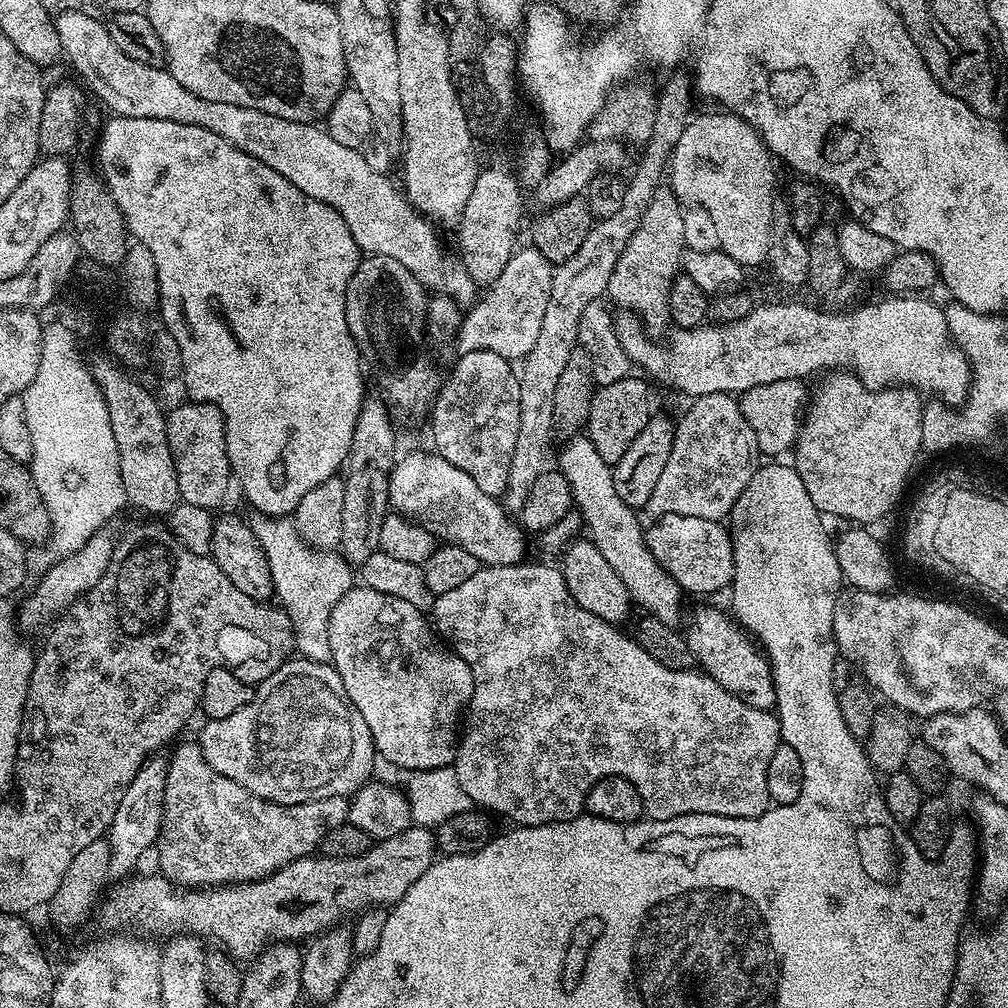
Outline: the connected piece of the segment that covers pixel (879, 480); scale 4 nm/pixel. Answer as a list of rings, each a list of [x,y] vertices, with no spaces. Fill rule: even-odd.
[[[828,374],[823,377],[824,384],[820,384],[811,393],[806,404],[806,411],[802,417],[800,432],[796,436],[794,453],[794,467],[800,473],[802,482],[806,486],[806,494],[810,494],[810,502],[820,513],[836,514],[841,521],[851,522],[856,526],[872,526],[875,520],[880,520],[896,504],[896,499],[904,492],[904,487],[908,484],[908,475],[912,472],[912,467],[916,464],[916,455],[922,452],[922,422],[925,405],[921,393],[911,386],[893,386],[891,388],[881,388],[879,390],[866,390],[864,385],[859,383],[855,376],[851,374]]]

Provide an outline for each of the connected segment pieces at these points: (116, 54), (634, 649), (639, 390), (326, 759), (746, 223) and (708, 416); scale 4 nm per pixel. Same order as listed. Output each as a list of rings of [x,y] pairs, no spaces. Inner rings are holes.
[[[62,12],[55,17],[55,22],[63,59],[72,63],[73,70],[81,76],[79,79],[83,87],[91,95],[93,92],[109,108],[112,116],[162,118],[170,122],[197,124],[218,134],[218,138],[226,138],[226,142],[238,146],[238,150],[250,154],[250,158],[258,158],[258,162],[266,162],[270,170],[278,170],[278,174],[282,174],[286,182],[294,182],[294,186],[298,186],[302,194],[338,210],[338,214],[342,214],[342,222],[350,226],[350,234],[354,234],[354,242],[359,246],[361,253],[385,256],[394,258],[394,262],[402,262],[402,266],[406,266],[406,270],[410,270],[410,274],[416,279],[417,285],[424,287],[425,284],[426,287],[433,288],[431,290],[433,293],[448,296],[461,306],[471,305],[477,299],[478,285],[470,278],[463,260],[459,255],[452,253],[451,256],[440,245],[432,230],[433,225],[417,212],[398,187],[397,181],[395,184],[388,172],[374,170],[362,154],[342,146],[342,142],[337,142],[323,127],[315,123],[290,122],[286,118],[278,118],[274,114],[266,114],[262,110],[246,106],[230,106],[230,102],[206,102],[206,98],[190,94],[190,90],[186,90],[186,86],[182,86],[178,78],[168,73],[167,67],[146,66],[146,62],[134,62],[134,58],[122,54],[122,50],[114,46],[114,38],[110,38],[107,23],[103,19],[81,12]]]
[[[548,562],[528,563],[482,566],[478,574],[462,582],[462,586],[435,597],[430,609],[435,631],[447,641],[452,651],[462,657],[474,674],[474,690],[466,709],[466,723],[458,740],[454,761],[458,783],[462,785],[462,790],[466,790],[473,805],[505,813],[512,819],[513,825],[533,828],[539,824],[550,824],[553,820],[573,820],[584,812],[586,794],[599,780],[607,776],[621,776],[634,782],[638,794],[642,794],[649,820],[673,820],[688,816],[691,812],[730,818],[758,818],[767,812],[770,801],[766,790],[766,770],[774,750],[778,750],[782,743],[780,722],[776,719],[775,711],[750,706],[726,690],[726,686],[718,686],[718,682],[714,682],[714,678],[707,676],[703,670],[674,670],[664,666],[661,661],[652,658],[635,638],[620,632],[624,630],[617,625],[606,623],[602,618],[590,614],[590,610],[582,610],[582,606],[574,602],[559,567]]]
[[[629,374],[616,382],[599,385],[596,393],[592,395],[590,414],[586,421],[586,435],[590,442],[594,442],[594,450],[598,450],[602,462],[611,465],[619,462],[622,454],[630,450],[630,442],[638,438],[638,430],[646,426],[650,415],[650,409],[648,409],[649,381],[644,380],[639,380],[635,374]]]
[[[290,658],[282,667],[274,670],[274,674],[270,674],[270,678],[255,685],[252,701],[246,706],[242,706],[242,710],[234,710],[234,714],[230,714],[230,718],[208,720],[205,725],[205,728],[200,732],[200,737],[198,737],[198,743],[204,752],[206,762],[210,762],[216,772],[246,786],[246,790],[258,794],[263,800],[269,800],[275,804],[301,804],[331,796],[348,798],[373,779],[372,767],[378,758],[378,753],[372,741],[370,726],[366,726],[366,718],[362,718],[362,714],[358,714],[358,706],[354,706],[354,702],[350,702],[350,694],[346,694],[346,686],[342,686],[342,678],[331,663],[323,664],[314,660]]]
[[[727,110],[715,111],[689,119],[682,138],[672,147],[666,180],[681,205],[699,206],[710,214],[718,229],[719,251],[730,254],[734,262],[751,266],[762,260],[762,249],[770,246],[770,230],[764,225],[769,223],[774,210],[774,157],[747,120]]]
[[[702,395],[695,397],[689,404],[673,427],[670,457],[648,499],[646,510],[654,518],[666,514],[683,514],[686,517],[723,521],[731,515],[734,502],[741,496],[758,467],[760,451],[757,439],[741,412],[739,401],[733,395]]]

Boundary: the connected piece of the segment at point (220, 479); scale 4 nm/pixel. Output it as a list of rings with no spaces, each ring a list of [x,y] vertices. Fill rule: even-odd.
[[[187,403],[178,405],[166,416],[170,454],[174,458],[174,470],[178,470],[180,499],[185,504],[216,510],[228,492],[228,483],[231,485],[234,480],[226,450],[224,419],[212,404]]]

